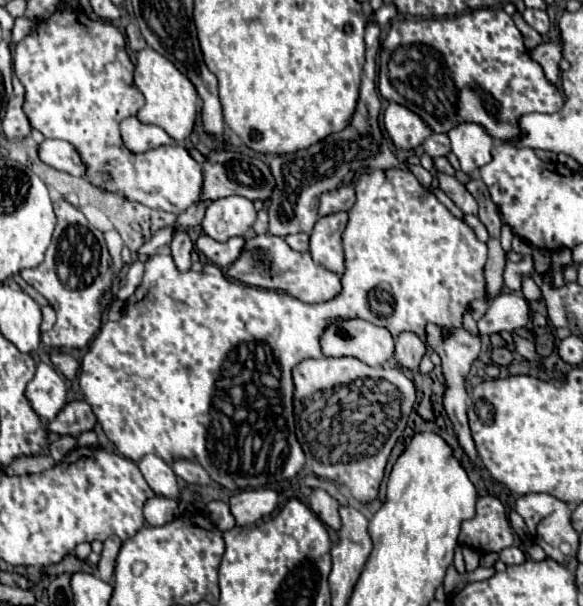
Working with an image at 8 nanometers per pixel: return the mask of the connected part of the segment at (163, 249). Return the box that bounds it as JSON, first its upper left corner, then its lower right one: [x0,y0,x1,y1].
[145,229,173,255]

